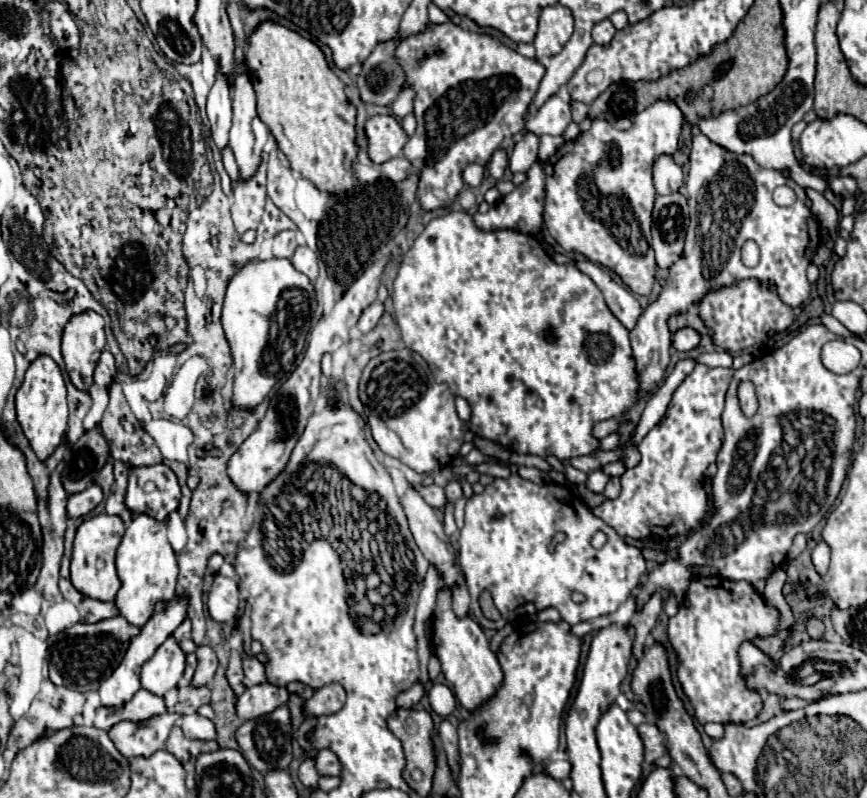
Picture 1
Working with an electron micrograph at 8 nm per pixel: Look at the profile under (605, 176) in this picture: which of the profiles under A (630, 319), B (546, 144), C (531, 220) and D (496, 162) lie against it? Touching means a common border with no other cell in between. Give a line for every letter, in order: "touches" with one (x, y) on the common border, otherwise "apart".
A: touches (596, 263)
B: touches (554, 153)
C: touches (544, 194)
D: apart

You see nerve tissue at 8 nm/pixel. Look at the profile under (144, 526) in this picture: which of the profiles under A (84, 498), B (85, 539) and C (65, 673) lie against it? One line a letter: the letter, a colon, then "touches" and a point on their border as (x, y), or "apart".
A: apart
B: touches (115, 565)
C: touches (127, 621)

